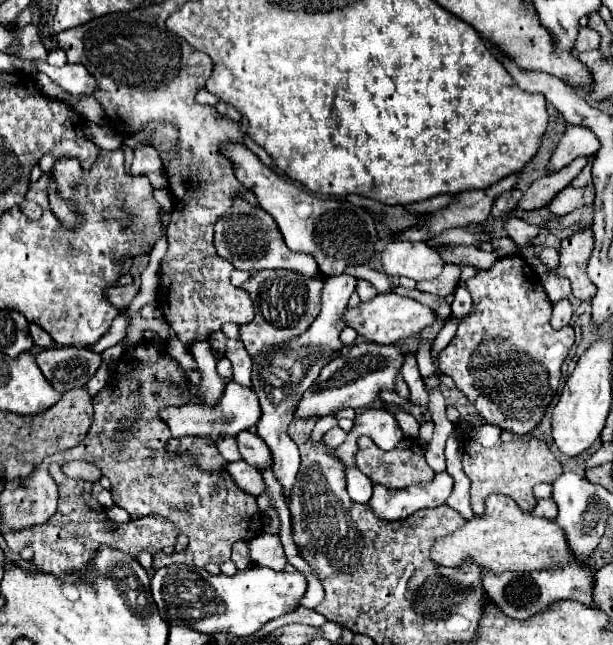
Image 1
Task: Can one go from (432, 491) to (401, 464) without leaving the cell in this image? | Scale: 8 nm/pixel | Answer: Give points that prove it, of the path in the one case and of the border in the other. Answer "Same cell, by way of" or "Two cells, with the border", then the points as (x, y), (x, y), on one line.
Two cells, with the border (372, 483), (378, 484), (380, 487), (390, 488), (391, 490), (402, 490), (403, 488), (410, 488), (415, 484), (430, 482), (436, 473)

